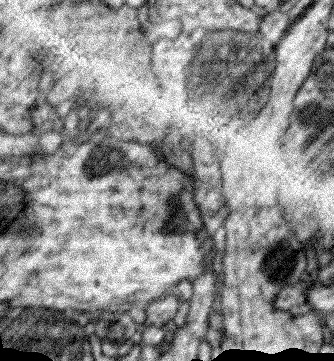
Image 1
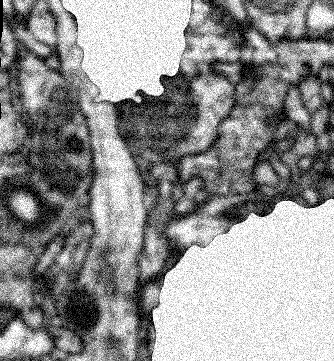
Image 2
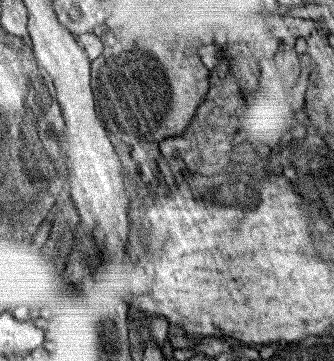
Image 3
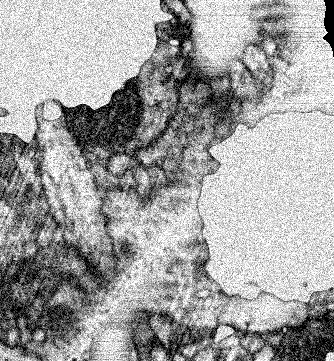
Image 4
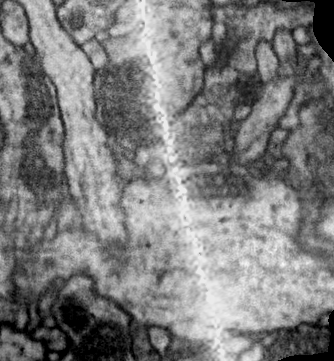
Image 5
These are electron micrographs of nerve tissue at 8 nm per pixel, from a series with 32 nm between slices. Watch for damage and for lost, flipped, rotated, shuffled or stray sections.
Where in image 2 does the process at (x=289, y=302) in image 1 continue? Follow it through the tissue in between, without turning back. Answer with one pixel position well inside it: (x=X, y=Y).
(x=70, y=342)

